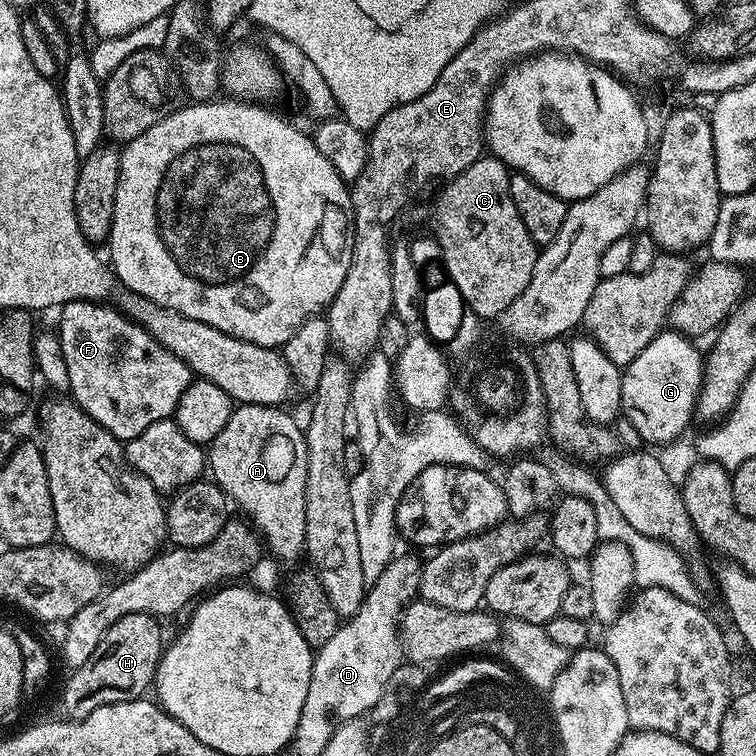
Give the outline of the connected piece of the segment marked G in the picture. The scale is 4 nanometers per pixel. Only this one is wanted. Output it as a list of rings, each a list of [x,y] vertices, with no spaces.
[[[662,331],[622,370],[620,411],[638,430],[645,445],[661,446],[681,439],[696,416],[696,400],[704,384],[705,357],[692,344],[695,343],[682,332]]]

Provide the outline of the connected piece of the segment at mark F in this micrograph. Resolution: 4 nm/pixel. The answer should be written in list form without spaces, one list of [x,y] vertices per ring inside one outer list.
[[[75,300],[69,304],[63,305],[59,309],[60,325],[58,331],[60,334],[60,341],[62,342],[62,354],[66,354],[66,370],[70,374],[70,382],[67,386],[67,391],[70,393],[71,399],[79,404],[81,410],[86,414],[90,414],[90,418],[94,418],[101,424],[101,426],[110,434],[114,434],[116,439],[121,442],[127,442],[138,438],[138,434],[142,434],[142,430],[146,430],[146,426],[154,426],[154,422],[159,420],[169,419],[175,413],[178,402],[182,398],[182,394],[186,389],[192,385],[194,373],[188,364],[162,345],[151,336],[147,329],[141,324],[137,324],[135,320],[129,318],[123,311],[117,310],[115,312],[112,308],[107,308],[107,303],[93,302],[91,300]]]

